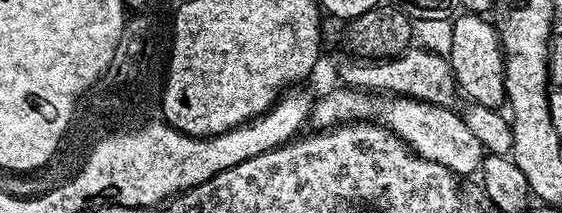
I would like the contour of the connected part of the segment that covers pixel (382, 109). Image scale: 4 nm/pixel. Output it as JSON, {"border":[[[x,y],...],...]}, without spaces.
{"border":[[[355,88],[332,90],[325,98],[315,99],[310,115],[311,125],[316,128],[331,128],[345,122],[375,120],[399,136],[418,156],[442,164],[459,177],[475,175],[486,157],[480,140],[471,133],[461,113],[449,106],[423,102],[417,98],[381,96],[376,92]]]}

